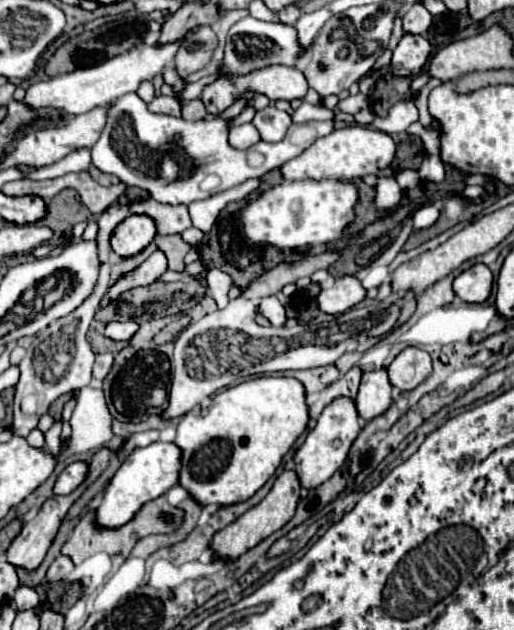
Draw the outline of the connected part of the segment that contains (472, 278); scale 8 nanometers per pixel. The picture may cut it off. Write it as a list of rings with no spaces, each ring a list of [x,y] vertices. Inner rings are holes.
[[[475,264],[453,280],[453,290],[463,302],[485,302],[491,294],[491,286],[493,274],[485,264]]]

